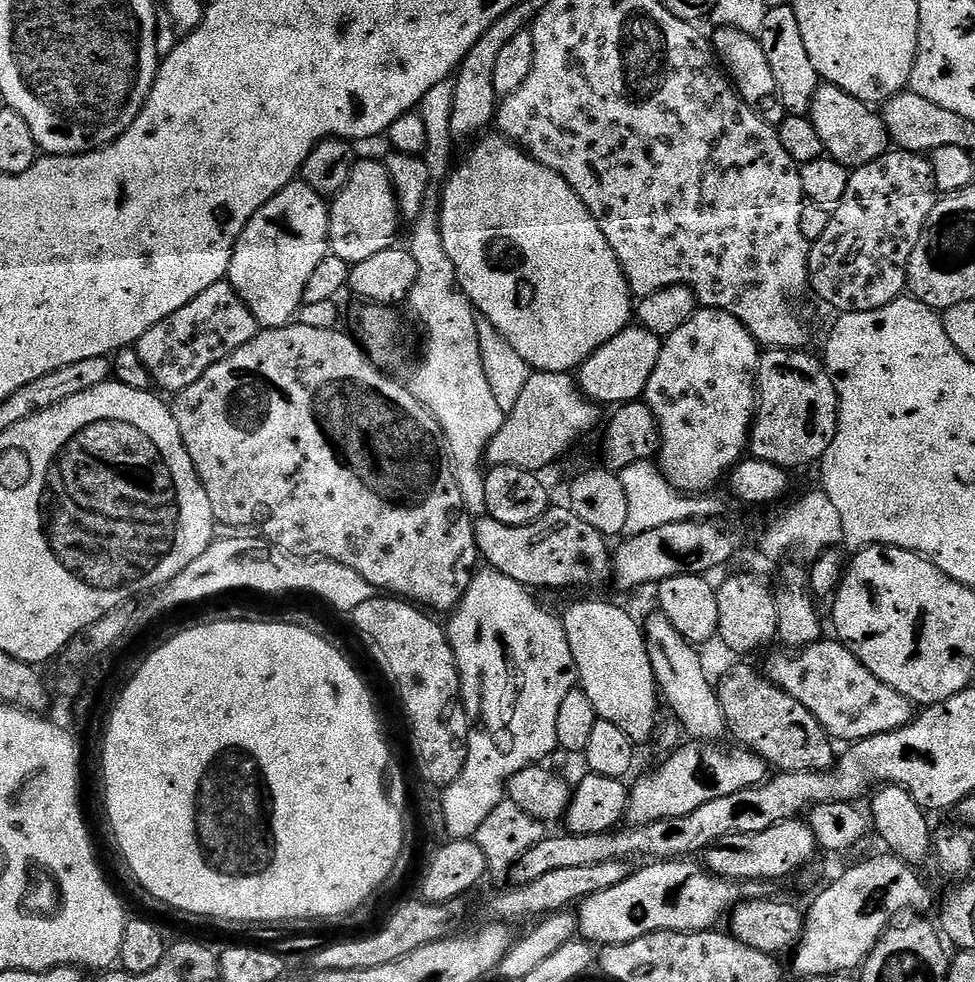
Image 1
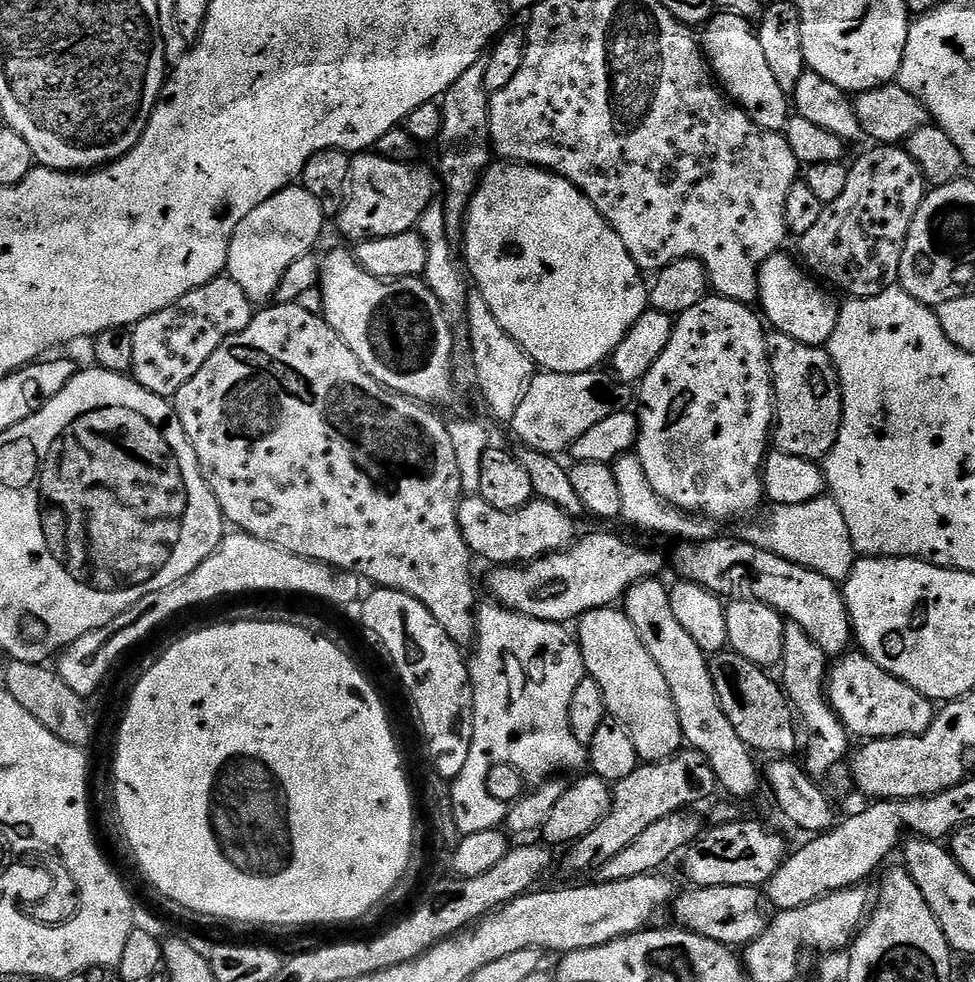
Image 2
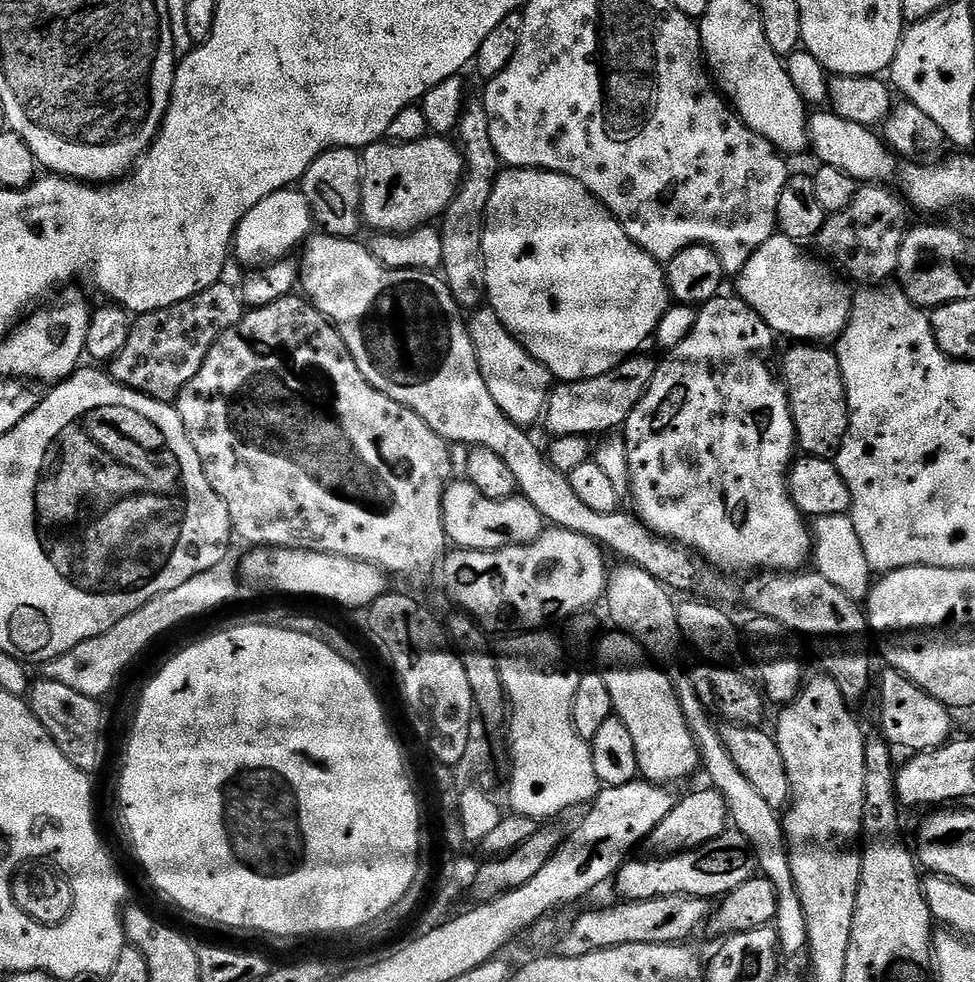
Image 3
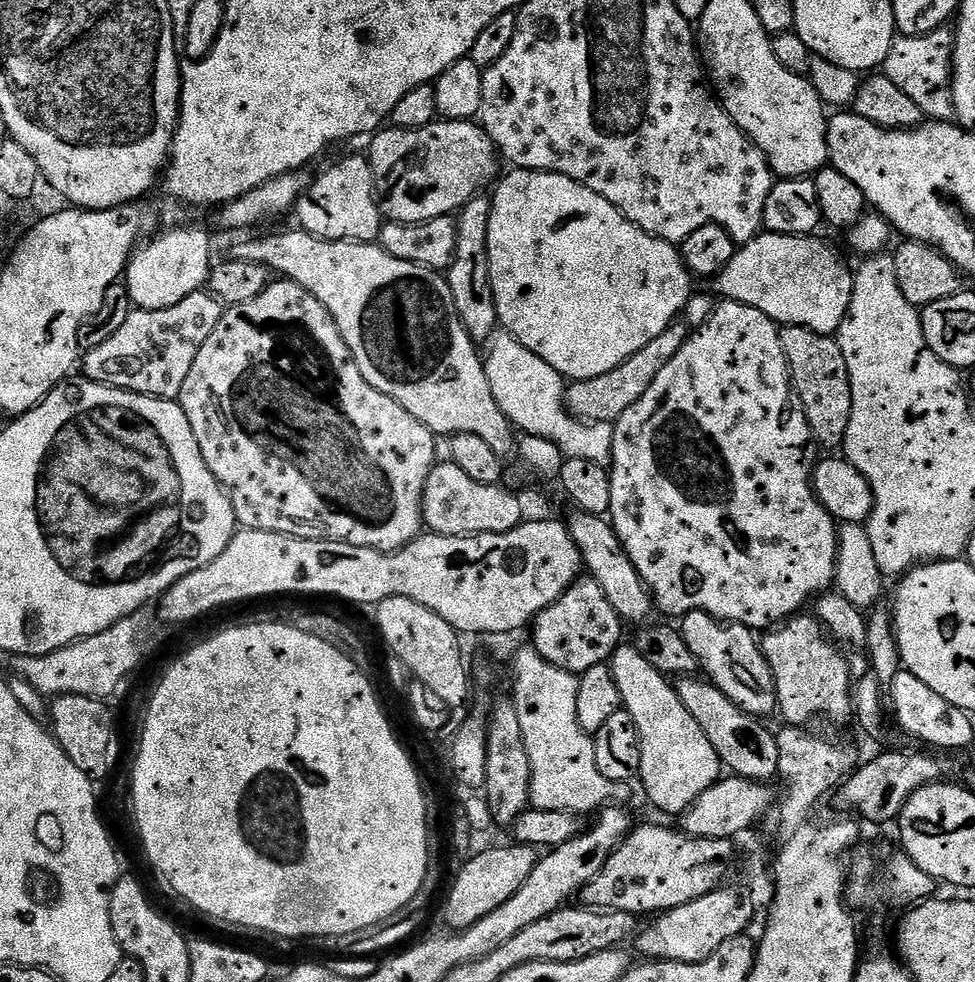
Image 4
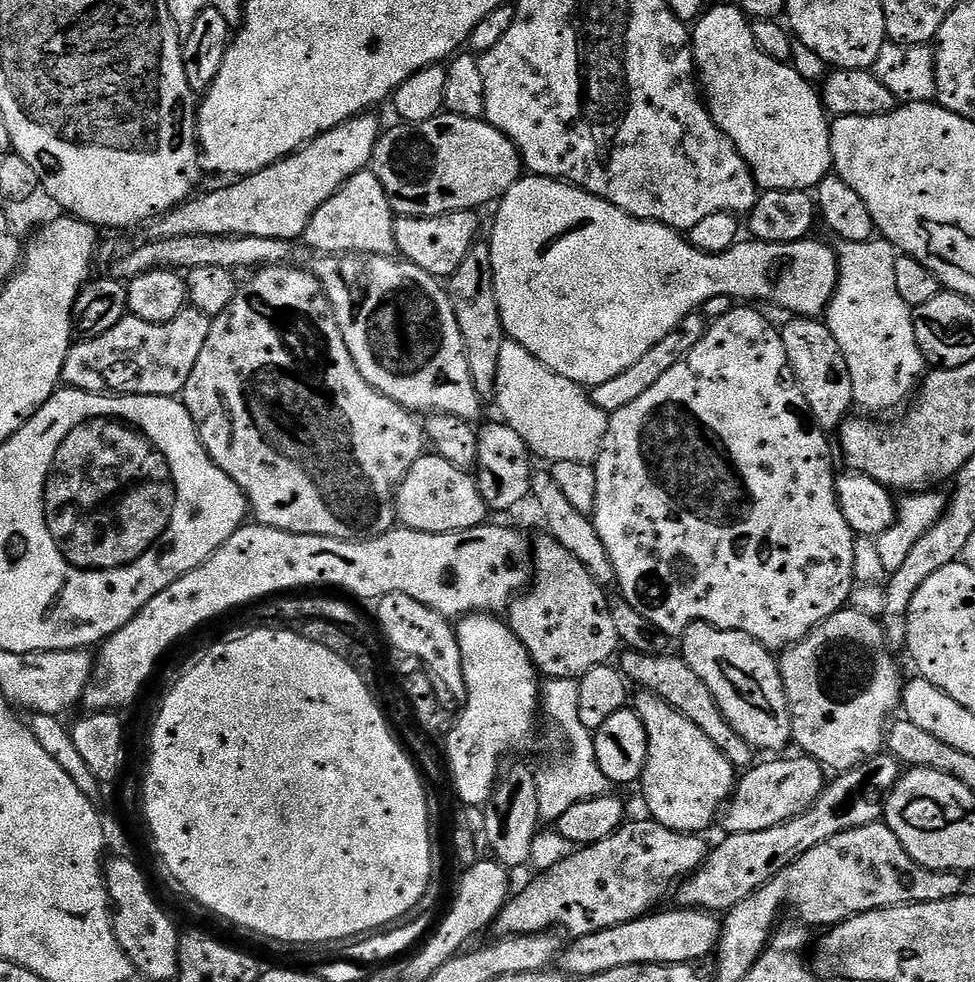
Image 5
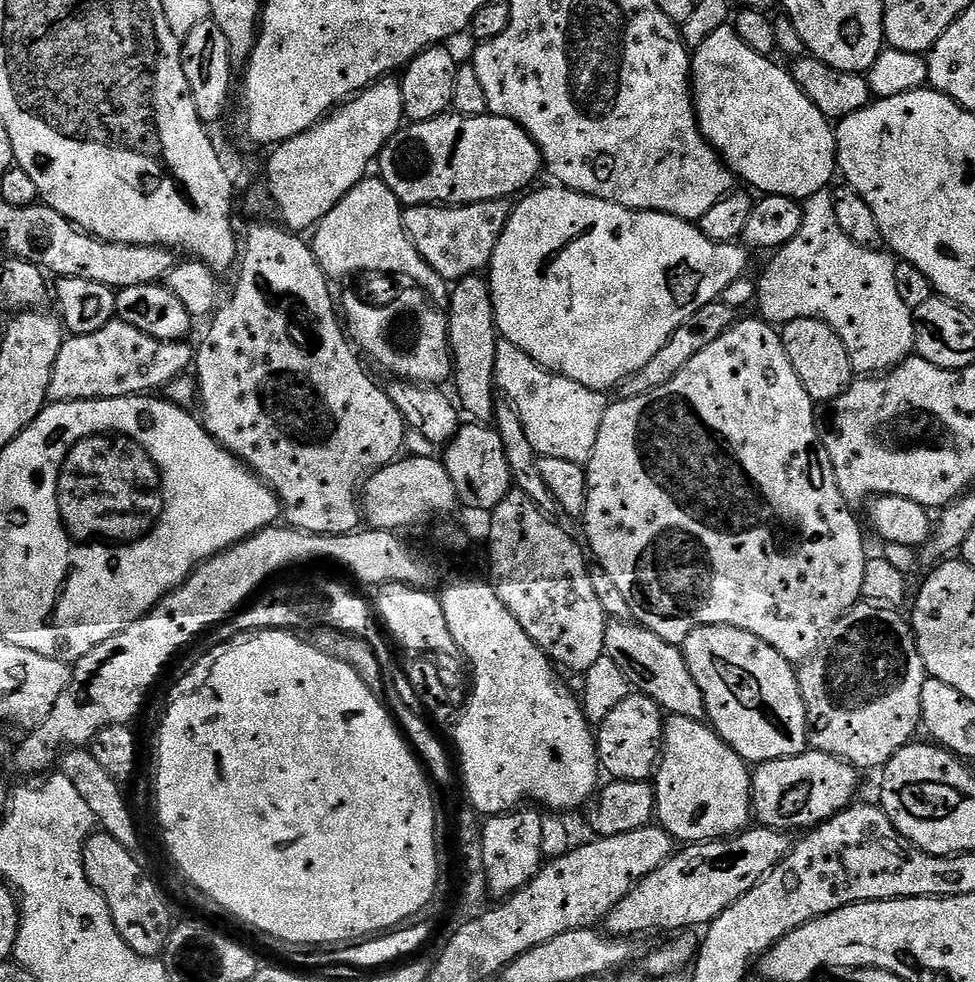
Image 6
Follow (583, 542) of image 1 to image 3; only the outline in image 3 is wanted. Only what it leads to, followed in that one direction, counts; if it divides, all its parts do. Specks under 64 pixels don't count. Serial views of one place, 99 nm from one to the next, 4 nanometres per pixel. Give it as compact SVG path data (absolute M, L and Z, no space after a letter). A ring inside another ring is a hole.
M466 478L453 479L442 498L442 522L449 541L457 549L502 550L506 546L522 546L534 542L544 533L546 521L534 506L517 494L505 500L486 498L478 486Z

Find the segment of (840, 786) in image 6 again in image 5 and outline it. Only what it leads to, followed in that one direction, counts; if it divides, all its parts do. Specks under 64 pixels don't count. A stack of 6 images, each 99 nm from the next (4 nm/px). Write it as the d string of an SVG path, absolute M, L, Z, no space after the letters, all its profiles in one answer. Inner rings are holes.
M800 754L797 757L797 760L765 759L768 760L765 764L757 763L739 777L736 791L722 812L725 833L770 830L770 826L778 826L802 814L820 797L826 783L824 765L811 756Z

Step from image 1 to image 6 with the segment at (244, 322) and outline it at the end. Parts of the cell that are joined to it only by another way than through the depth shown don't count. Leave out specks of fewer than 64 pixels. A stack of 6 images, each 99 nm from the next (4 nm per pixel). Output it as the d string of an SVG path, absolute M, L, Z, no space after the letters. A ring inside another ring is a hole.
M118 319L102 326L102 330L97 330L95 334L69 335L58 350L58 358L50 374L48 399L53 404L61 404L71 400L109 400L155 393L155 388L163 389L171 380L185 375L193 367L194 348L190 345L188 340L150 338L150 334L142 334L142 330Z

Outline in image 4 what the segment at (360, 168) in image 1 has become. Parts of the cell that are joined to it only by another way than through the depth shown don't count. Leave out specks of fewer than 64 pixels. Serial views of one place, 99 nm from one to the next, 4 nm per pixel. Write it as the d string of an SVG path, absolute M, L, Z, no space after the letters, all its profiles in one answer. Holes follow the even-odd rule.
M437 118L421 128L388 126L371 140L372 149L367 149L366 155L372 165L380 215L394 224L421 224L459 213L501 171L492 139L479 123L471 120Z

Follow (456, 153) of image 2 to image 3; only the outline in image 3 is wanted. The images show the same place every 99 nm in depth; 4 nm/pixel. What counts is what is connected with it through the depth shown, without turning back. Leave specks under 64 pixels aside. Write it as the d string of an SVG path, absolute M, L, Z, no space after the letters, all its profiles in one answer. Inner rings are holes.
M469 99L465 103L454 136L464 158L464 174L456 190L456 196L438 224L442 238L440 268L444 283L448 285L450 294L461 309L475 310L485 303L488 291L482 250L484 217L488 214L488 202L494 190L494 182L502 171L502 165L494 150L494 142L490 142L489 119L486 118L486 110L479 99Z

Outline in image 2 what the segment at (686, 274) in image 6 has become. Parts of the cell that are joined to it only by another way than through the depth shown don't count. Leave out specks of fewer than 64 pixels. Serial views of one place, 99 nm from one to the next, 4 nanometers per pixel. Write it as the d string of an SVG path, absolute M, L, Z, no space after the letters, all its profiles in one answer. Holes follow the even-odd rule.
M519 162L489 164L468 207L468 216L464 220L463 244L462 260L475 291L480 292L482 298L486 298L486 306L490 306L490 314L494 314L494 318L498 318L498 326L502 326L502 330L506 330L506 334L510 334L510 338L514 338L514 342L518 342L518 346L522 346L522 350L526 350L526 354L532 359L532 363L536 365L537 369L545 372L572 375L599 369L603 365L600 363L603 360L605 363L611 357L626 338L628 331L642 318L644 312L649 311L649 285L639 266L634 262L634 258L630 258L626 246L622 246L622 238L618 238L616 231L608 225L606 218L602 218L600 211L593 206L590 198L586 198L586 194L582 190L575 188L564 176L557 176L556 173L549 172L547 168L538 168L535 164ZM784 250L776 252L760 268L758 304L759 307L764 307L763 319L775 331L786 334L798 342L815 348L827 345L830 334L834 334L834 326L838 326L840 310L837 301L832 301L823 292L825 289L814 282L813 277L795 259L792 261L786 253Z

